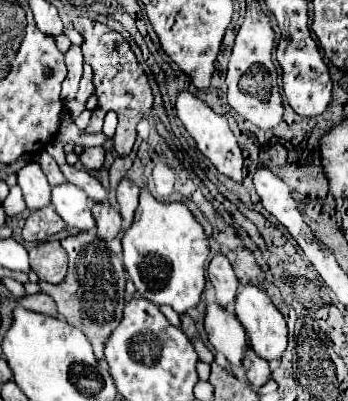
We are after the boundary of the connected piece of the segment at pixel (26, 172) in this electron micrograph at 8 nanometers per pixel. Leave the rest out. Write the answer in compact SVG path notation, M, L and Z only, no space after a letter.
M35 161L17 171L17 185L23 189L23 199L31 211L51 203L51 185Z

